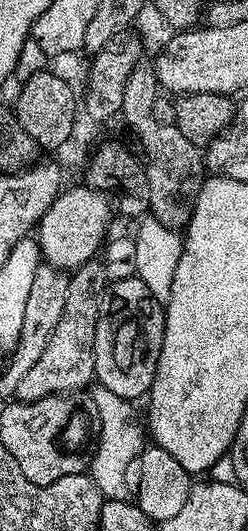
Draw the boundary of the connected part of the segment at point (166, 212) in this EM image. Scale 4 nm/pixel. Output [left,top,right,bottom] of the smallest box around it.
[120,62,207,230]

